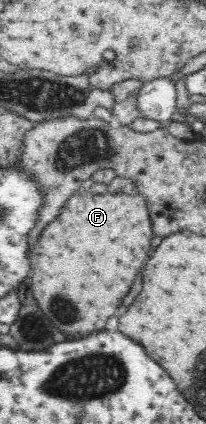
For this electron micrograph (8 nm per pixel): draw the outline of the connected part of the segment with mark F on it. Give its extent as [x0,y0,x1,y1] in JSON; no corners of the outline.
[29,190,152,332]

